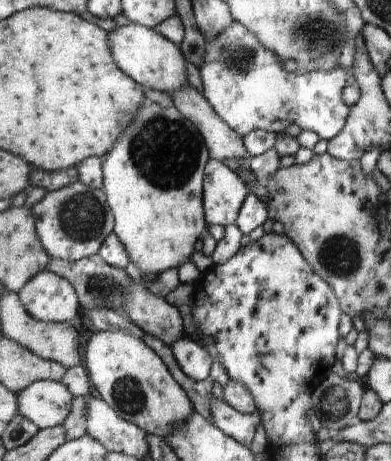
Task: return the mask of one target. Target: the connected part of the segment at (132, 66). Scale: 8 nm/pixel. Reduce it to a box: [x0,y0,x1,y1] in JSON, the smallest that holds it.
[110,23,187,95]

